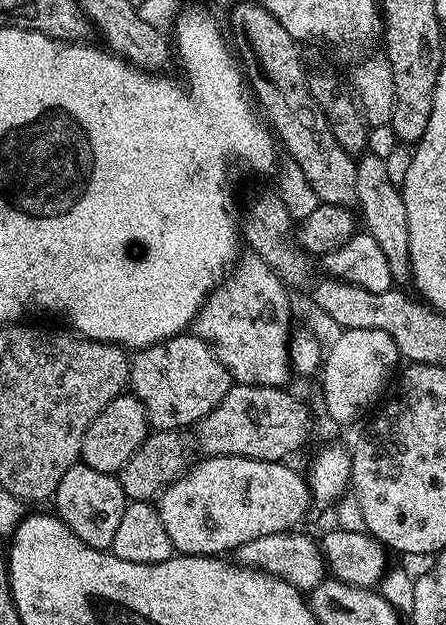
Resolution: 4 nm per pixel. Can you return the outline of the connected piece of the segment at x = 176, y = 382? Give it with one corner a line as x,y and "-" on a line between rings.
181,334
172,337
170,340
164,340
161,344
152,344
149,348
139,349
131,357
130,360
130,392
140,399
146,414
148,415
148,423
153,429
162,432
174,432
177,430
191,429
199,420
206,418
206,414
210,414
210,410
214,410
226,398
226,394
232,389
234,381
230,373
226,370
226,366
222,366
222,362
216,357
216,351
209,346
205,340
195,334

